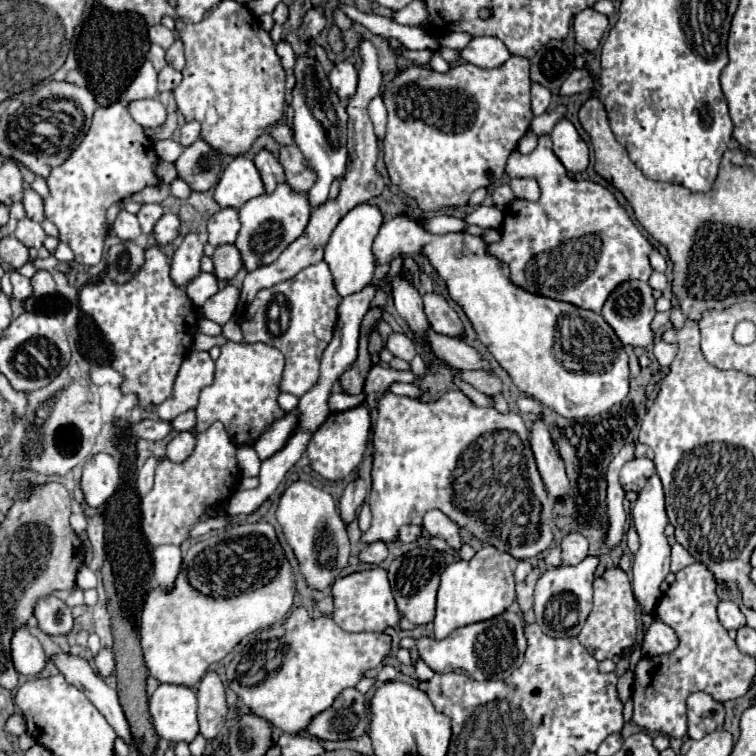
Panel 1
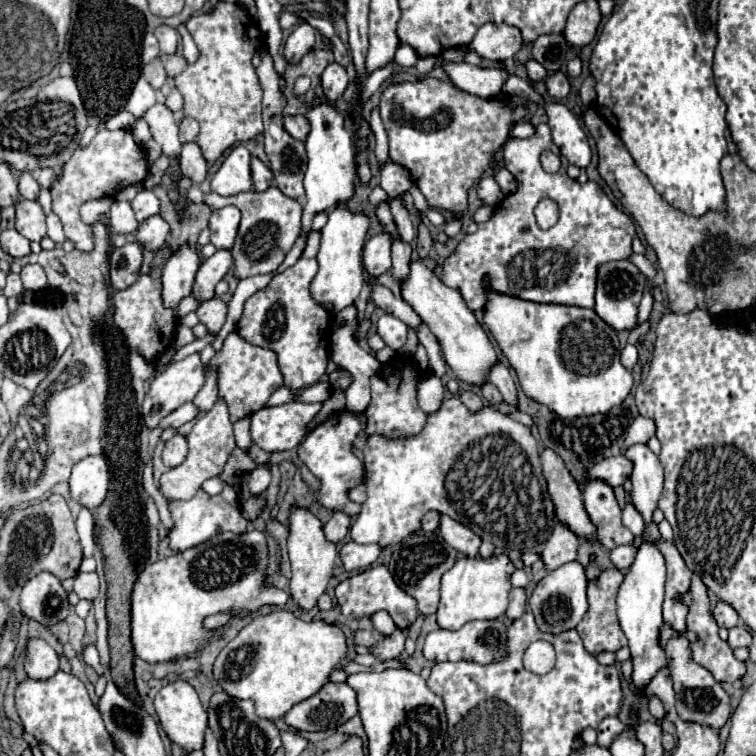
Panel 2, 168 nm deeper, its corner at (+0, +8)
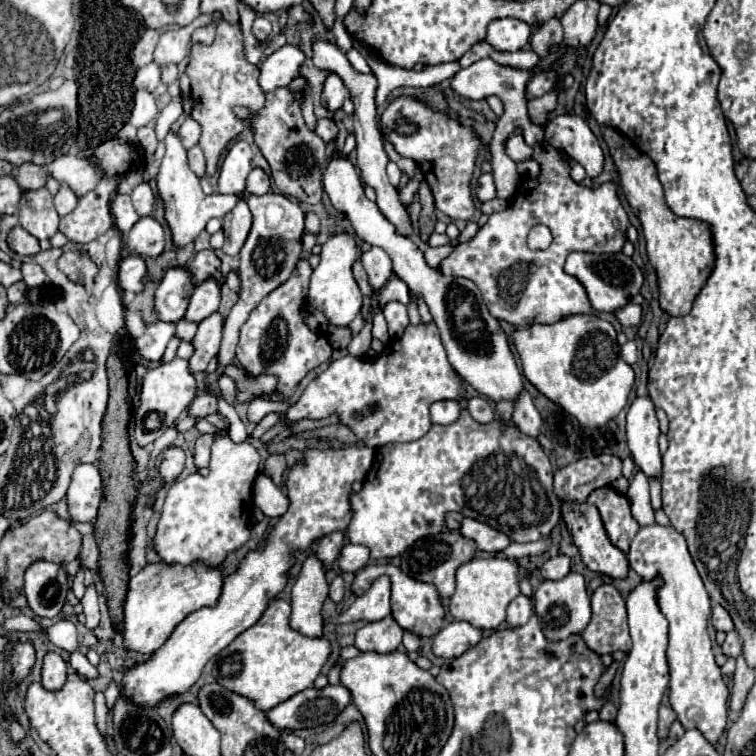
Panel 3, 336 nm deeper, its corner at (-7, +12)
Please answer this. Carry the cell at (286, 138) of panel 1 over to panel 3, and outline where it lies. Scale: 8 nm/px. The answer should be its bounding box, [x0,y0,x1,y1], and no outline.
[315,118,339,142]

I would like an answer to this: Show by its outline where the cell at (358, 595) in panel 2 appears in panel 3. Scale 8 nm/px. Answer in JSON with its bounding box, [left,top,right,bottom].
[353,564,445,636]

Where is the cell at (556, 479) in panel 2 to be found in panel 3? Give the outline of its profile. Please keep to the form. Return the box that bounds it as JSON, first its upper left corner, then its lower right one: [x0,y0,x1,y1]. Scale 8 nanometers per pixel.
[561,504,629,580]

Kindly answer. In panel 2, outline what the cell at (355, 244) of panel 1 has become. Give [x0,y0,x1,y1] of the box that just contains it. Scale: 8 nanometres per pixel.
[310,206,370,314]

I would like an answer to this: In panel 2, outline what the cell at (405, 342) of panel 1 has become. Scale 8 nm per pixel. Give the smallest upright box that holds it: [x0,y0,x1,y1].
[378,314,408,352]

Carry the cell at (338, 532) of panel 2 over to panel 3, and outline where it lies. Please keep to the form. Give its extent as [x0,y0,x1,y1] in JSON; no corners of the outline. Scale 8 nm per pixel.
[315,532,345,572]

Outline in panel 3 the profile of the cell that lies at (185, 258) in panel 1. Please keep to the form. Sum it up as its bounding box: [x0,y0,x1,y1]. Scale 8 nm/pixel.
[155,268,193,322]

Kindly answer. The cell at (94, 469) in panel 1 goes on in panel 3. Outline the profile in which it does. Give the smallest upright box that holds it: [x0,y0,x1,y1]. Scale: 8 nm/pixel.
[67,464,103,522]

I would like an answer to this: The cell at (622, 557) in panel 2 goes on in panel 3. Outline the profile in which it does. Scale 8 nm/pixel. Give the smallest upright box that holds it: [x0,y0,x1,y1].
[627,526,729,746]

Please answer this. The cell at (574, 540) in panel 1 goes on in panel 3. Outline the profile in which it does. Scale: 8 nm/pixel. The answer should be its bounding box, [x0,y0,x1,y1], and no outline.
[541,554,571,580]

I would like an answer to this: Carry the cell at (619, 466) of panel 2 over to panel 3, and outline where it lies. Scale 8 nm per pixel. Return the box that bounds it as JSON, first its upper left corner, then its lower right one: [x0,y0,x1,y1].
[553,456,621,502]

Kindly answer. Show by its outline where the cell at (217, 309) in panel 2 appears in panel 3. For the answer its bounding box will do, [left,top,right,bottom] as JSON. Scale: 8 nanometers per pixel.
[189,312,223,372]

